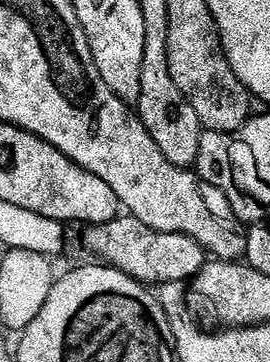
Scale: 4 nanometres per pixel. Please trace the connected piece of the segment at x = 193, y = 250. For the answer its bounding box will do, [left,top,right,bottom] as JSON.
[87,215,206,287]

